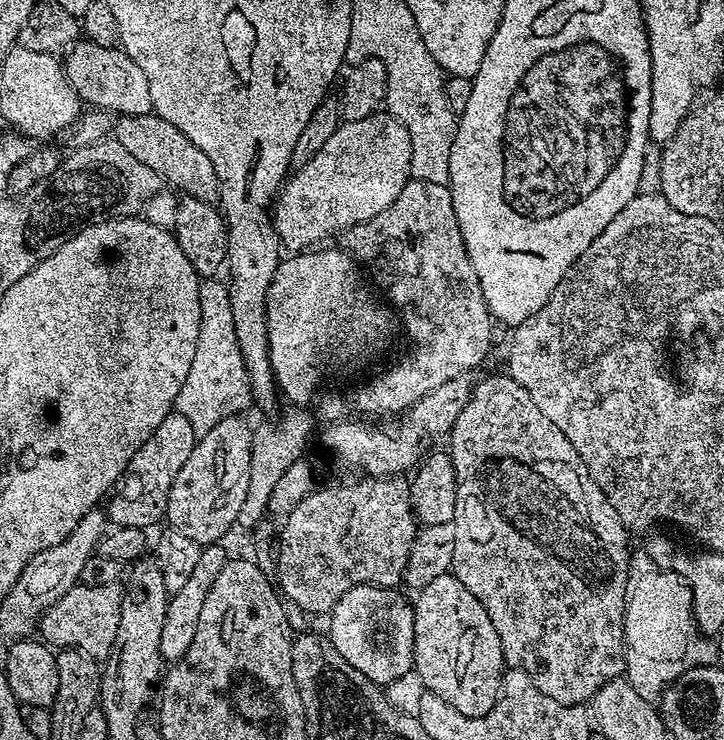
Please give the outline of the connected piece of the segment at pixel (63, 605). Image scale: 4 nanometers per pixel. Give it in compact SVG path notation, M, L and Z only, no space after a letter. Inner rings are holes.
M79 583L45 612L39 623L39 635L57 649L79 648L90 656L103 657L103 652L107 653L116 643L121 601L122 592L119 587Z

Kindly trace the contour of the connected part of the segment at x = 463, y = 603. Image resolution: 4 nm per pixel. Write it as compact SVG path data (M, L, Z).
M454 575L434 578L419 589L418 596L420 601L414 604L415 675L420 675L427 691L438 694L442 702L450 702L454 710L467 716L485 716L499 700L506 675L499 630L482 602Z

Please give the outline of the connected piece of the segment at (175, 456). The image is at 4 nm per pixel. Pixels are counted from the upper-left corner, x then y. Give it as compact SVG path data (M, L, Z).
M173 410L166 414L166 418L162 418L158 430L154 430L154 434L146 438L134 458L130 458L120 482L120 490L130 494L131 500L138 503L135 505L142 507L145 516L152 518L155 517L155 512L167 513L170 486L174 486L178 470L186 466L186 458L190 458L190 450L194 450L197 439L198 433L194 426L190 426L190 421L180 412Z

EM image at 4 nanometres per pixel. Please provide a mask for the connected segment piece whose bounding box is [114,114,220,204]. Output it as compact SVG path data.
M155 114L121 115L114 124L114 139L122 146L126 146L126 150L130 150L130 154L134 154L138 162L150 166L150 170L159 179L161 176L162 179L174 184L172 186L177 193L193 196L211 204L219 201L220 183L214 170L214 162L206 158L206 154L202 154L202 150L198 150L198 146L194 146L194 142L190 142L190 138L186 138L186 134L182 134L178 126L174 126L174 122L166 122Z

